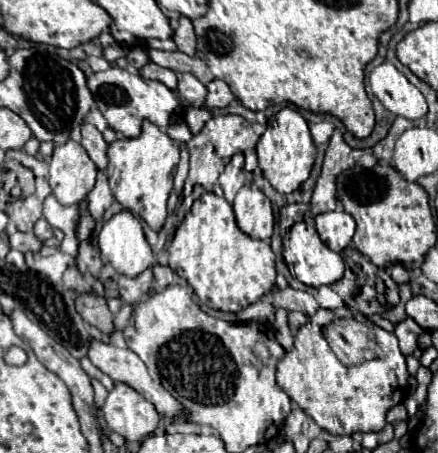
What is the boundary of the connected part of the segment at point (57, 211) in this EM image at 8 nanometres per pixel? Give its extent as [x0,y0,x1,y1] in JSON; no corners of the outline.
[44,195,76,255]

